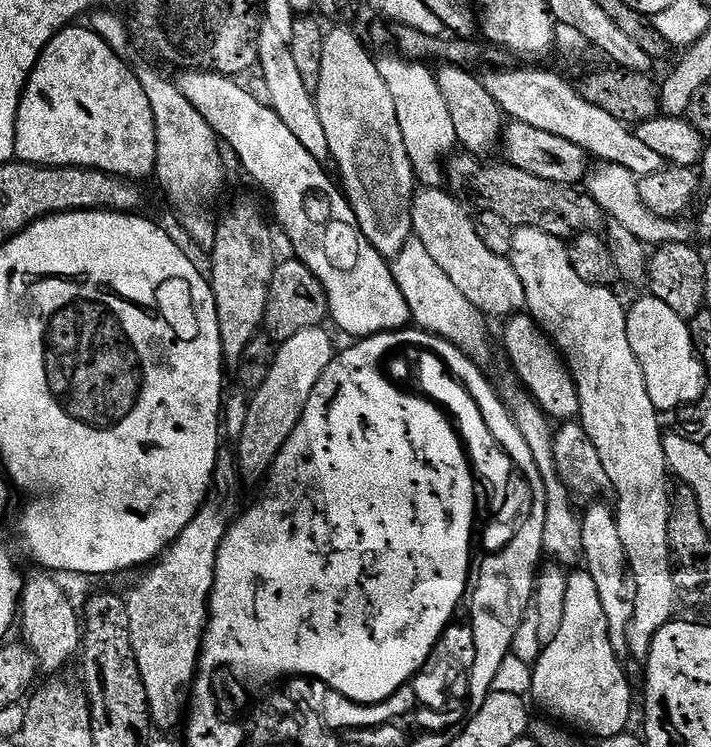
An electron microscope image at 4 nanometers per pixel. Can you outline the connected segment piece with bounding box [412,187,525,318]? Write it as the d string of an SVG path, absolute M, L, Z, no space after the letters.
M443 187L424 188L417 191L416 197L412 199L413 233L422 240L434 261L438 262L447 277L458 286L458 290L474 304L478 311L488 318L493 316L507 318L517 315L525 307L524 287L522 278L518 278L518 270L514 270L509 257L494 254L494 250L488 249L482 243L482 238L478 238L475 219L471 215L468 217L467 210L459 203L463 204L451 191Z

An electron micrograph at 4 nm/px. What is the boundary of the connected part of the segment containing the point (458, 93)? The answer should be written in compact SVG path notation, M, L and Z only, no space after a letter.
M441 63L435 69L438 90L442 90L442 98L446 98L446 106L450 110L450 119L454 122L456 143L465 153L475 154L481 158L487 157L501 147L506 115L498 102L490 96L483 79L477 77L475 71L458 64Z

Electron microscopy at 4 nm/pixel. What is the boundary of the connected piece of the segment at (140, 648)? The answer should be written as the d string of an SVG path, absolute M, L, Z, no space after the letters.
M213 491L190 526L182 530L182 534L172 541L172 547L163 558L148 570L150 572L144 581L132 593L127 593L132 649L146 690L152 723L157 729L172 728L179 720L181 723L186 708L186 689L191 685L200 663L200 647L204 644L204 632L208 629L208 602L214 590L218 550L237 516L235 498L228 492Z

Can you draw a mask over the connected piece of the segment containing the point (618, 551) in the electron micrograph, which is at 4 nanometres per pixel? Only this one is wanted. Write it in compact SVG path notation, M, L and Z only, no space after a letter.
M592 502L582 512L582 550L583 567L594 578L598 586L598 594L602 597L602 610L606 610L606 626L610 630L610 642L617 656L628 656L626 634L630 628L630 618L634 618L634 602L638 598L638 586L632 577L632 569L628 567L626 546L622 546L622 534L618 532L618 522L613 505Z

